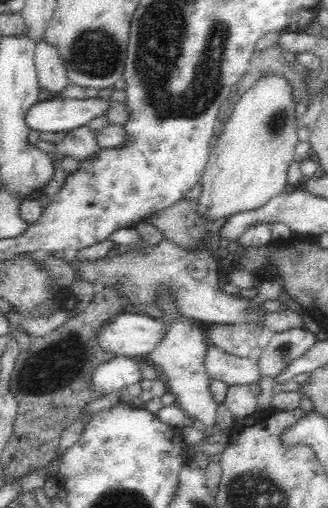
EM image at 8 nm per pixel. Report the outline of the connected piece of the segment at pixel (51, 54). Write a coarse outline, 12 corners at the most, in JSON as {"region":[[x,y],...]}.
{"region":[[36,43],[39,86],[57,94],[69,84],[57,49]]}

